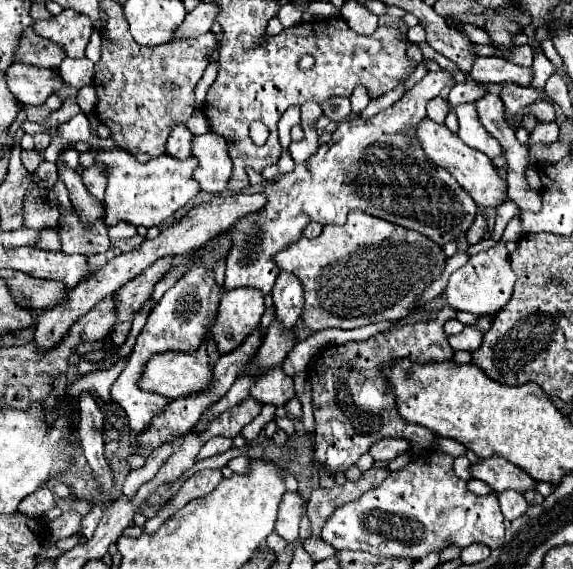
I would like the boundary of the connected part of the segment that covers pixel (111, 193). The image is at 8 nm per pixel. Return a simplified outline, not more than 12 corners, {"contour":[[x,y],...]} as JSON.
{"contour":[[101,149],[105,223],[153,227],[199,193],[197,157]]}

